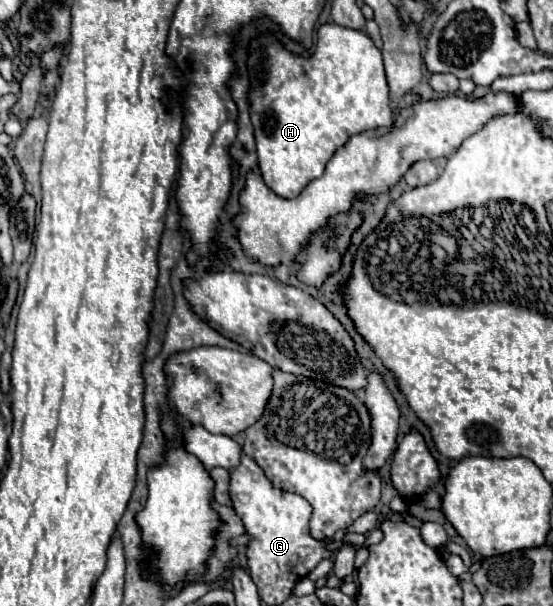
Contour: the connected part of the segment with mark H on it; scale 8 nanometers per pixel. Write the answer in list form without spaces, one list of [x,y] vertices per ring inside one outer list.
[[[326,23],[318,29],[318,45],[314,55],[300,59],[286,51],[272,35],[262,35],[250,43],[250,117],[256,137],[258,168],[264,183],[284,199],[294,199],[302,193],[308,181],[320,177],[332,155],[352,137],[368,129],[392,127],[394,113],[388,97],[388,83],[382,65],[382,53],[374,41],[354,29]]]

